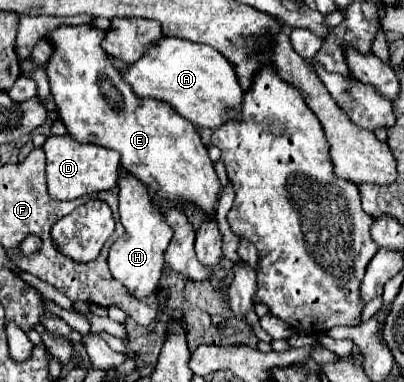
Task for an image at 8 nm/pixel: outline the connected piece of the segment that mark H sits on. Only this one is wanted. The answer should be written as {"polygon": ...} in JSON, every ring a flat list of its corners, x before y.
{"polygon":[[131,173,119,177,119,217,125,233,109,249,109,269,117,281,121,281,135,297,153,293,159,285,163,271,163,253,173,237,173,229,167,225,163,213,153,205,147,187]]}

